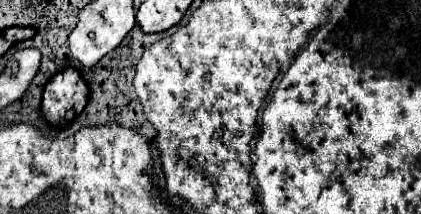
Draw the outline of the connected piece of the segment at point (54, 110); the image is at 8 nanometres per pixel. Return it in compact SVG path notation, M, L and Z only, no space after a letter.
M68 67L46 83L42 113L56 127L70 125L86 107L88 93L90 87L82 75L74 67Z

